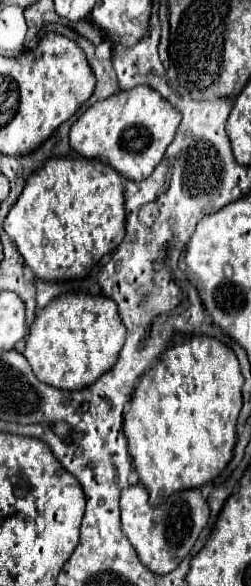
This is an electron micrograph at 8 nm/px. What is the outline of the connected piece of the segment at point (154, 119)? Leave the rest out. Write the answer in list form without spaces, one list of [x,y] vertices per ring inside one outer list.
[[[140,85],[130,91],[118,91],[114,97],[88,107],[70,129],[70,147],[88,159],[108,161],[126,179],[142,181],[162,161],[166,147],[176,135],[180,119],[182,113],[158,91]]]

